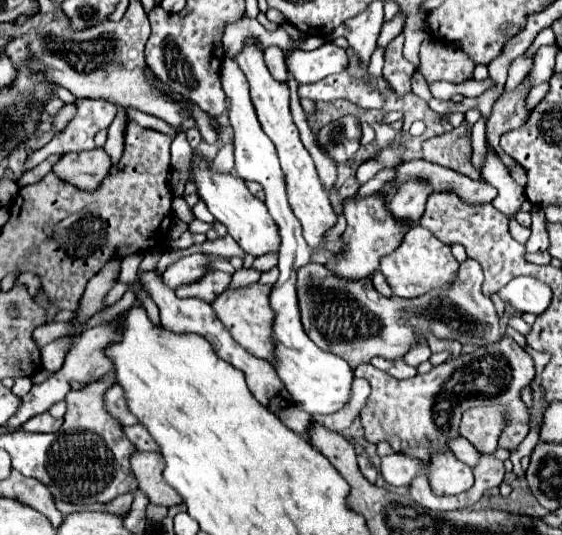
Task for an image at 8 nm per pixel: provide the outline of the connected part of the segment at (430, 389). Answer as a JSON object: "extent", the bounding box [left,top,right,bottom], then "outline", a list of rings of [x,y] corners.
{"extent":[355,335,535,453],"outline":[[[507,335],[497,343],[477,347],[469,355],[451,357],[443,365],[413,379],[399,381],[371,363],[359,365],[355,375],[367,379],[373,389],[359,413],[363,437],[369,443],[387,441],[395,453],[411,447],[447,449],[447,439],[459,435],[463,411],[479,405],[505,405],[509,409],[507,429],[499,437],[501,447],[513,451],[529,433],[527,411],[523,409],[523,401],[519,401],[519,391],[535,377],[535,367],[533,359]]]}

